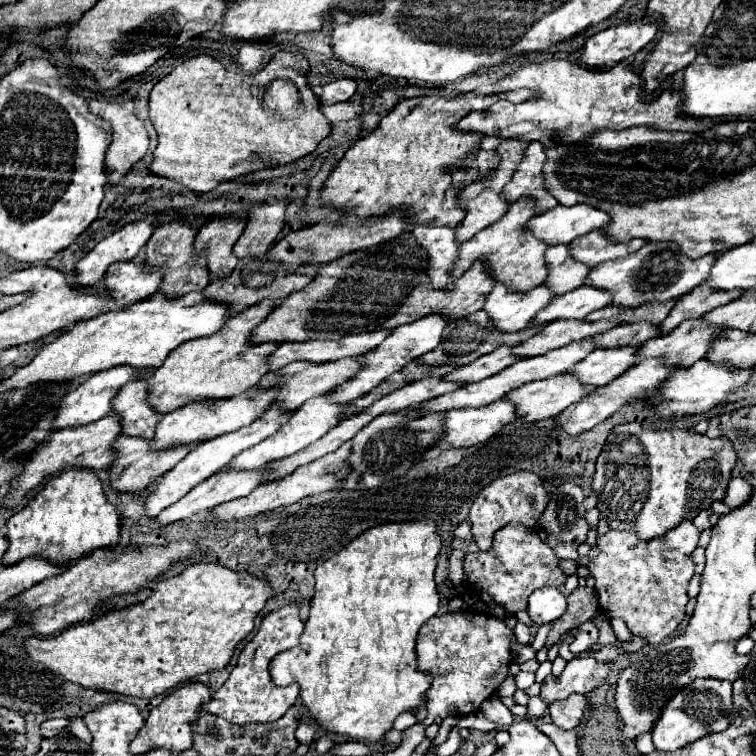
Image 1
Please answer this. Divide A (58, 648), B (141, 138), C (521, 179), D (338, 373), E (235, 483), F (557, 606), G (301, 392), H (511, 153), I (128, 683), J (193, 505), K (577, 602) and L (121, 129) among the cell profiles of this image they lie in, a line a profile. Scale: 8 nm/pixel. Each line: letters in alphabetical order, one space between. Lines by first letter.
A I
B L
C
D G
E J
F
H
K

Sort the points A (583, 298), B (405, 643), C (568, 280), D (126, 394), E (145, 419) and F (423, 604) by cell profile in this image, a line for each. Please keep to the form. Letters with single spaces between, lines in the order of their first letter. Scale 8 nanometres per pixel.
A
B F
C
D E

